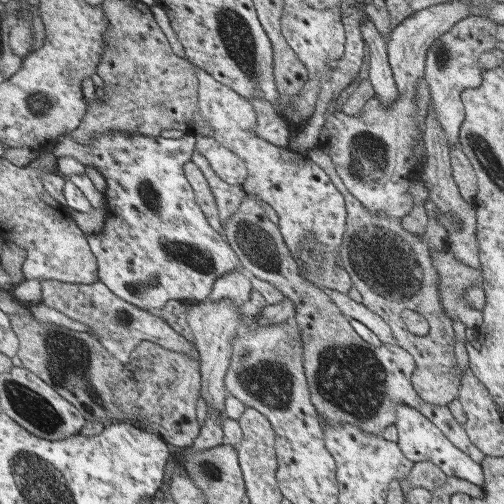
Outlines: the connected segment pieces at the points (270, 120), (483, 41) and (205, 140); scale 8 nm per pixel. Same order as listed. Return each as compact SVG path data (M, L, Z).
M261 99L250 101L258 115L257 136L275 146L288 147L293 131L286 119L277 114L274 104Z
M469 15L458 20L445 36L436 38L427 51L424 61L424 82L428 86L429 98L435 120L441 126L441 132L447 136L447 144L457 142L457 132L463 122L463 106L459 100L461 91L477 88L481 85L483 68L477 64L479 57L485 52L499 47L494 33L498 24L487 15Z
M197 135L196 148L199 149L212 164L215 172L231 185L243 185L249 170L245 160L236 152L222 145L217 139L207 135Z

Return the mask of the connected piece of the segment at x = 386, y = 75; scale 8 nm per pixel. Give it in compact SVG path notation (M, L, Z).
M365 20L361 26L365 44L369 46L369 84L373 88L373 99L388 107L397 98L396 82L388 64L387 42L380 36L374 24Z

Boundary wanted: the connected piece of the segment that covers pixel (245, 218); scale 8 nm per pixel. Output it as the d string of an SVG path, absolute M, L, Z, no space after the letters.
M248 195L243 200L238 213L225 223L226 236L250 274L274 284L294 300L294 321L303 333L304 370L321 421L351 423L365 432L377 435L396 422L396 405L405 404L432 421L447 440L480 464L485 456L469 441L464 428L458 424L447 406L431 405L421 400L414 391L412 382L409 381L415 368L413 357L397 343L380 343L379 347L375 347L367 344L353 331L351 318L333 302L324 289L305 279L281 239L279 226L269 220L259 200L259 197L253 195Z

